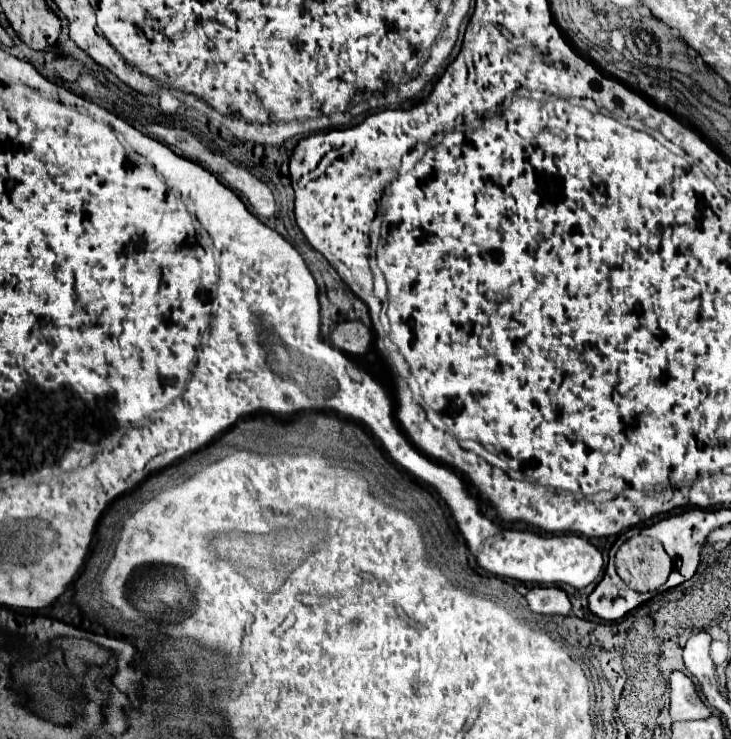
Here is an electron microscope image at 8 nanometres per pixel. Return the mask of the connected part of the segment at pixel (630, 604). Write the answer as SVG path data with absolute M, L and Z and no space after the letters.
M603 577L589 595L589 609L605 621L617 621L649 599L651 593L637 593L619 577Z

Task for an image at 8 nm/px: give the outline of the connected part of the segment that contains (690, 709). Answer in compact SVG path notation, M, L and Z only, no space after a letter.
M673 671L669 677L669 697L671 697L669 713L675 721L707 719L711 715L709 707L701 701L693 681L681 671Z

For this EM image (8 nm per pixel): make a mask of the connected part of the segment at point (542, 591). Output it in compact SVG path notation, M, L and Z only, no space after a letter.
M533 587L525 595L531 611L541 615L569 615L571 613L571 601L567 593L559 587Z

